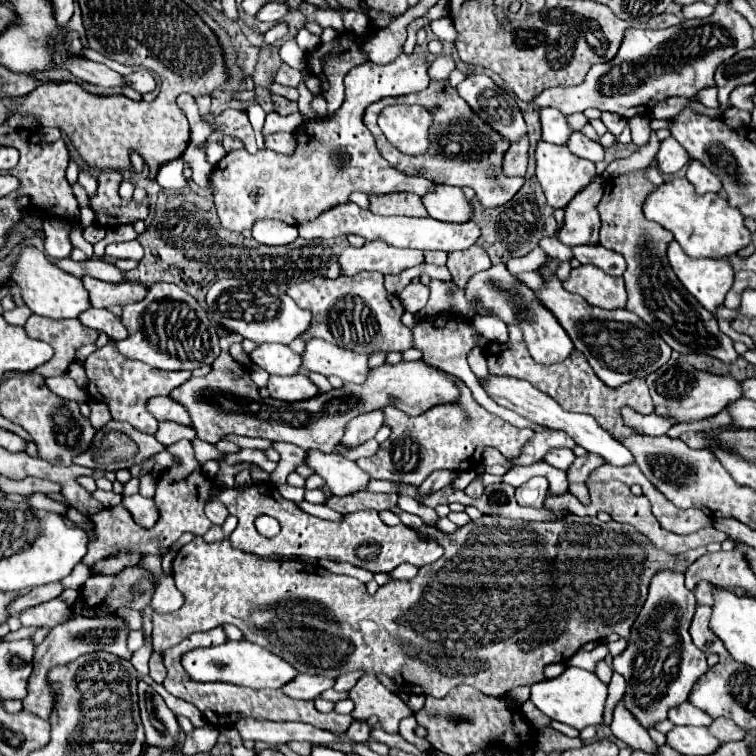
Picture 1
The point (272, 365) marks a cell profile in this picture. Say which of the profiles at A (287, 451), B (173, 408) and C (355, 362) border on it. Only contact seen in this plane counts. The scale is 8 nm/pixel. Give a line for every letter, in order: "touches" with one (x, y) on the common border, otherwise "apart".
A: apart
B: apart
C: touches (301, 362)

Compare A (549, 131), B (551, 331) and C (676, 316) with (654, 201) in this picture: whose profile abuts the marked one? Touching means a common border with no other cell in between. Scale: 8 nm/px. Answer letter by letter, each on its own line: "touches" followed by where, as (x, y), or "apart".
A: apart
B: apart
C: touches (653, 220)

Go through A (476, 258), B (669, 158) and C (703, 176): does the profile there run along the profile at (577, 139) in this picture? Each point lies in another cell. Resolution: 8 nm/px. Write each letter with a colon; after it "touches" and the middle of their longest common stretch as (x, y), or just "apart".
A: apart
B: apart
C: apart

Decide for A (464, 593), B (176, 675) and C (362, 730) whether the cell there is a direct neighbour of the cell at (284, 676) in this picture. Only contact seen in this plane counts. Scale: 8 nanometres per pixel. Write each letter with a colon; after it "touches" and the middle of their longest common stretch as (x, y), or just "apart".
A: touches (274, 653)
B: touches (217, 681)
C: apart

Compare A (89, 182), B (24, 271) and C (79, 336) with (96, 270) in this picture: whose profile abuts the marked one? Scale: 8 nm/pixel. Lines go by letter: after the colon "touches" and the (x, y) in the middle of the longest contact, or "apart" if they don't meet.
A: apart
B: touches (65, 271)
C: apart

